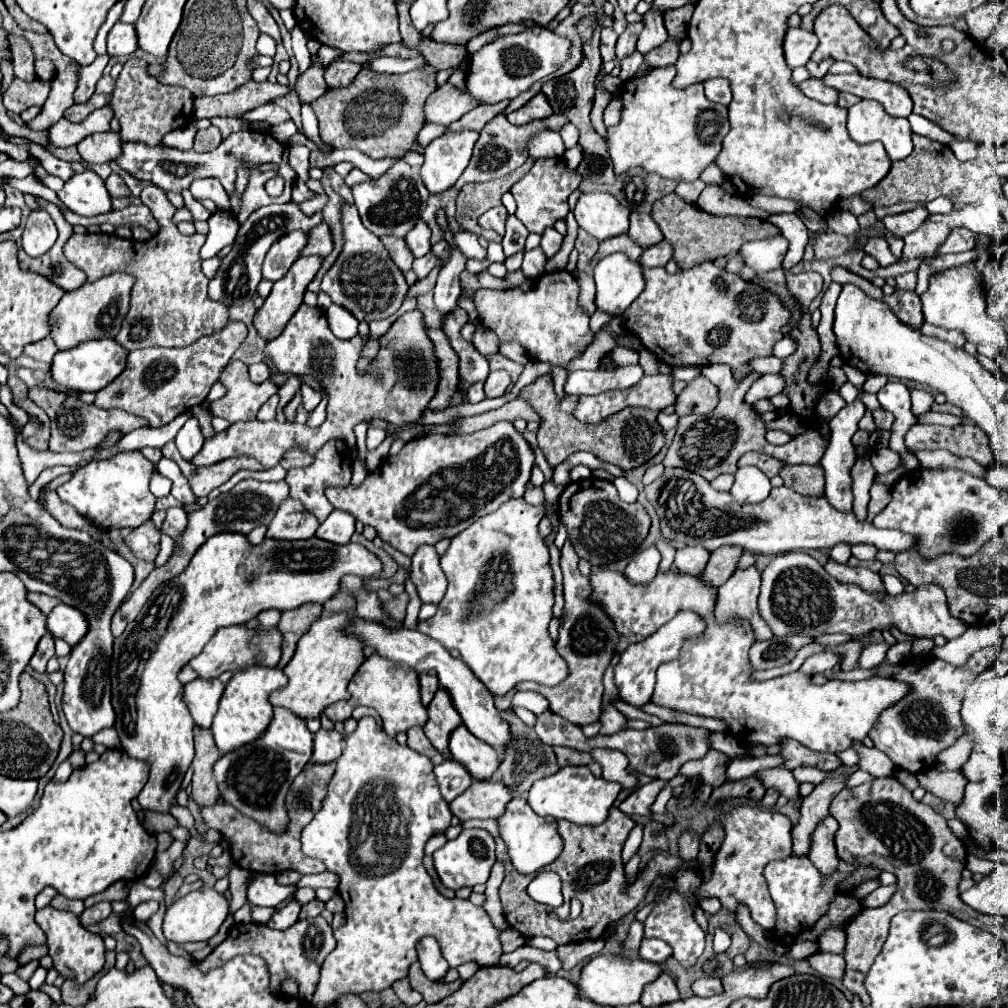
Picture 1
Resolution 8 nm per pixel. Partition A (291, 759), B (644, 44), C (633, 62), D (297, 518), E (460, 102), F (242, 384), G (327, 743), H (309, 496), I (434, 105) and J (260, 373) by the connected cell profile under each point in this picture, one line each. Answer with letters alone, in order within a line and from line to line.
A
B
C
D
E I
F
G
H
J

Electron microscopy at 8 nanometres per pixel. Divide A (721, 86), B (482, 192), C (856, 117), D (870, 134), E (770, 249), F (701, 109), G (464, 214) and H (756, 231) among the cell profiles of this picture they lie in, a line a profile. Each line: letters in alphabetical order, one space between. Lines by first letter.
A
B G
C D
E
F
H

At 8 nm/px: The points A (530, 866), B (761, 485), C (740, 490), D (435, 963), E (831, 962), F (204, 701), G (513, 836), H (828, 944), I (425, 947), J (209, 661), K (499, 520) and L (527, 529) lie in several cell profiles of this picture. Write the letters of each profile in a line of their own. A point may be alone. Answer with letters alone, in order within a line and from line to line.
A G
B C
D I
E
F
H
J
K L

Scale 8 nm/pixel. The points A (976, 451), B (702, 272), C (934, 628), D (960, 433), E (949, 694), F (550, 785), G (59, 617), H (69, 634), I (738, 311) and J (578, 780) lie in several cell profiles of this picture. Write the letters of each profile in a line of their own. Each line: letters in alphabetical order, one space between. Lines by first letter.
A D
B I
C
E
F J
G H

